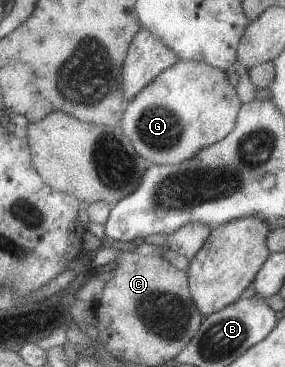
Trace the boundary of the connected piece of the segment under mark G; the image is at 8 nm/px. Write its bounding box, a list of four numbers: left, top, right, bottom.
[118,59,241,165]

